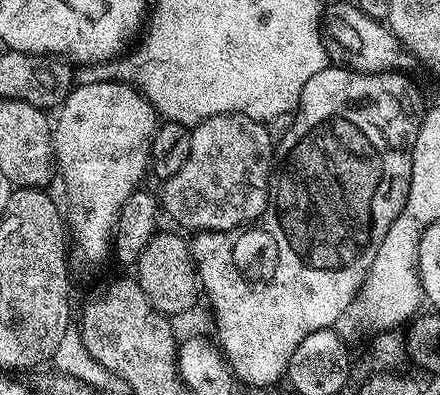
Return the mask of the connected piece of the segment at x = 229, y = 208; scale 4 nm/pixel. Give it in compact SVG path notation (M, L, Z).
M223 112L220 116L210 116L203 123L194 125L191 128L189 158L185 158L185 166L181 166L173 178L162 181L162 211L166 215L168 212L180 224L180 229L195 228L200 233L230 233L258 221L267 209L273 167L273 136L271 140L267 128L266 123L243 116L240 112Z

